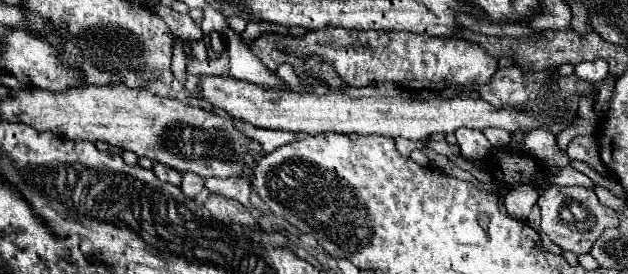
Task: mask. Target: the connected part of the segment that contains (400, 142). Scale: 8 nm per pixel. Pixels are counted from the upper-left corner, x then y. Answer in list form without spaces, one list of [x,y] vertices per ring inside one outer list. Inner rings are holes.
[[[397,138],[395,144],[397,144],[397,152],[399,152],[401,156],[407,156],[407,158],[409,158],[409,154],[411,154],[413,150],[425,146],[423,142],[413,142],[413,140],[403,140],[403,138]]]

